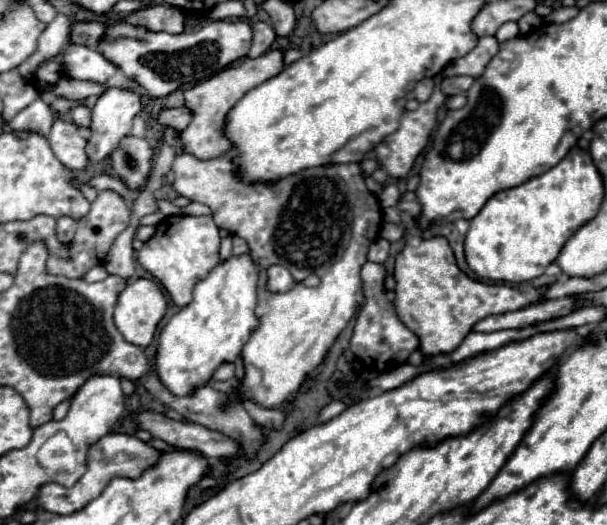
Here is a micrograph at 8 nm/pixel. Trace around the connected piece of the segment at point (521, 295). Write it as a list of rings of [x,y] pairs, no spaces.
[[[444,236],[422,240],[418,246],[406,244],[396,256],[396,312],[400,320],[420,338],[420,350],[424,356],[436,356],[454,352],[472,326],[490,316],[510,310],[520,310],[540,300],[542,290],[518,292],[504,284],[482,284],[468,278],[456,266],[452,248]]]

